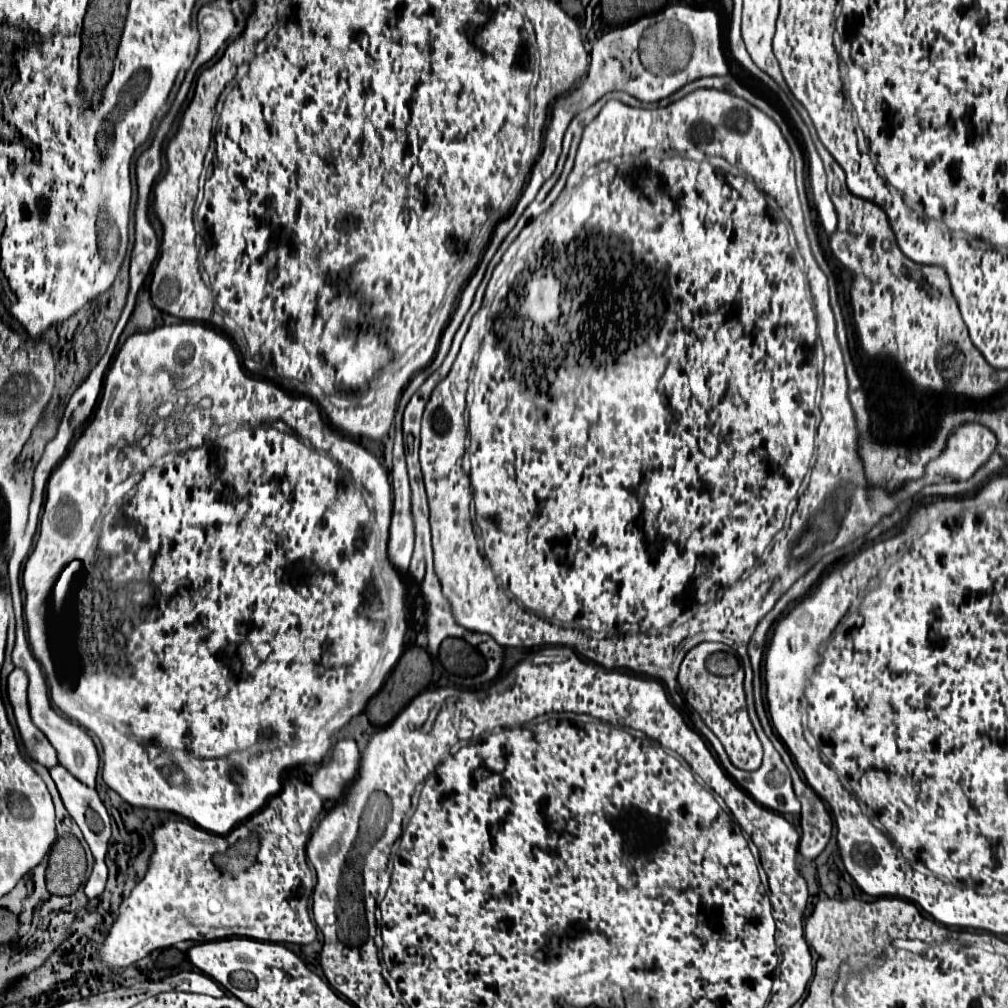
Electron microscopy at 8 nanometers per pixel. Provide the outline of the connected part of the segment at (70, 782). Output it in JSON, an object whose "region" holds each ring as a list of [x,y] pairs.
{"region":[[[52,768],[52,780],[74,822],[80,826],[94,860],[104,860],[110,842],[110,816],[94,788],[80,784],[66,768]]]}

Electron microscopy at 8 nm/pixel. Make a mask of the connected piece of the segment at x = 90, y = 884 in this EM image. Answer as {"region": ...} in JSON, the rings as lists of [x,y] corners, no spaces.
{"region":[[[94,864],[94,870],[92,870],[92,874],[90,874],[90,878],[88,878],[86,886],[84,886],[86,896],[88,898],[100,896],[104,892],[104,888],[106,888],[106,878],[108,878],[106,864]]]}

